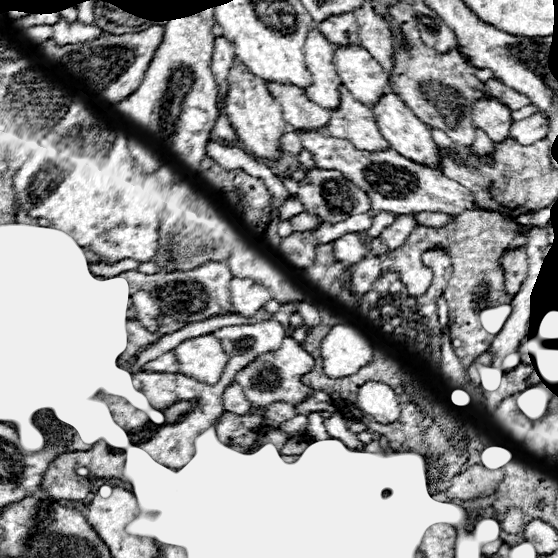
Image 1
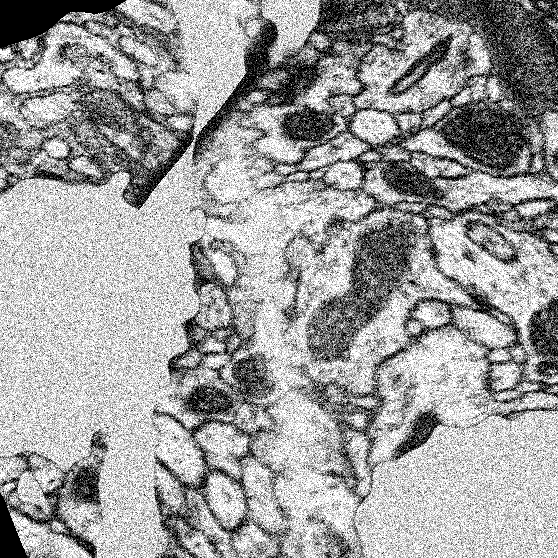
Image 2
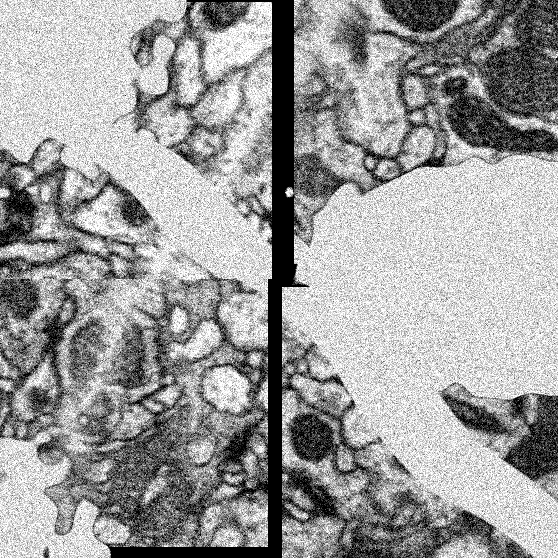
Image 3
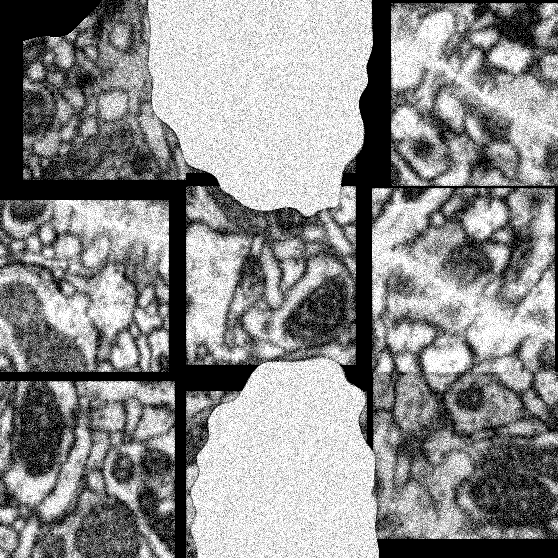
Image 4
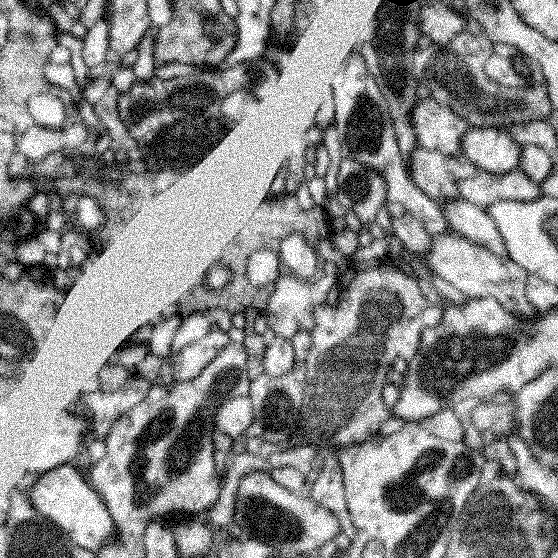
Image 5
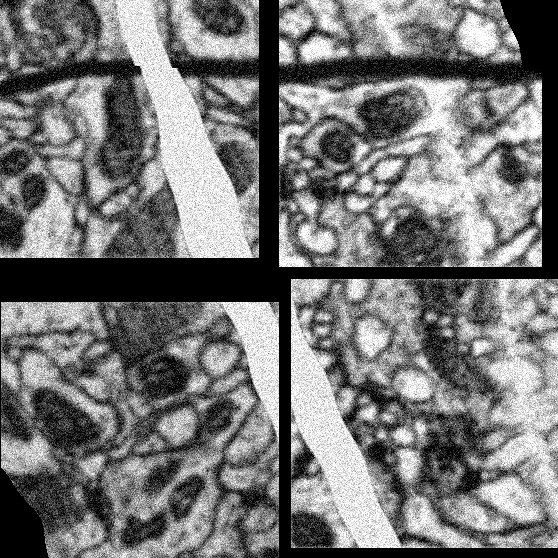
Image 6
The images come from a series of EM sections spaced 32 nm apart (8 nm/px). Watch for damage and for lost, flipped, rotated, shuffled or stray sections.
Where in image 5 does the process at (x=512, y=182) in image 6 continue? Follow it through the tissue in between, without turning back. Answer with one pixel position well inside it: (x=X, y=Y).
(x=201, y=35)

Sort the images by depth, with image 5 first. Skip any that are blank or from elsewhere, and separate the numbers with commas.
5, 6, 4, 1, 2, 3

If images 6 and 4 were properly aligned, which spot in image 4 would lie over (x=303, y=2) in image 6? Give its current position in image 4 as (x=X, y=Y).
(x=390, y=355)

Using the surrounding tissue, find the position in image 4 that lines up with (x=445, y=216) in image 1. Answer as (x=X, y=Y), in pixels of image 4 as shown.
(x=400, y=443)

